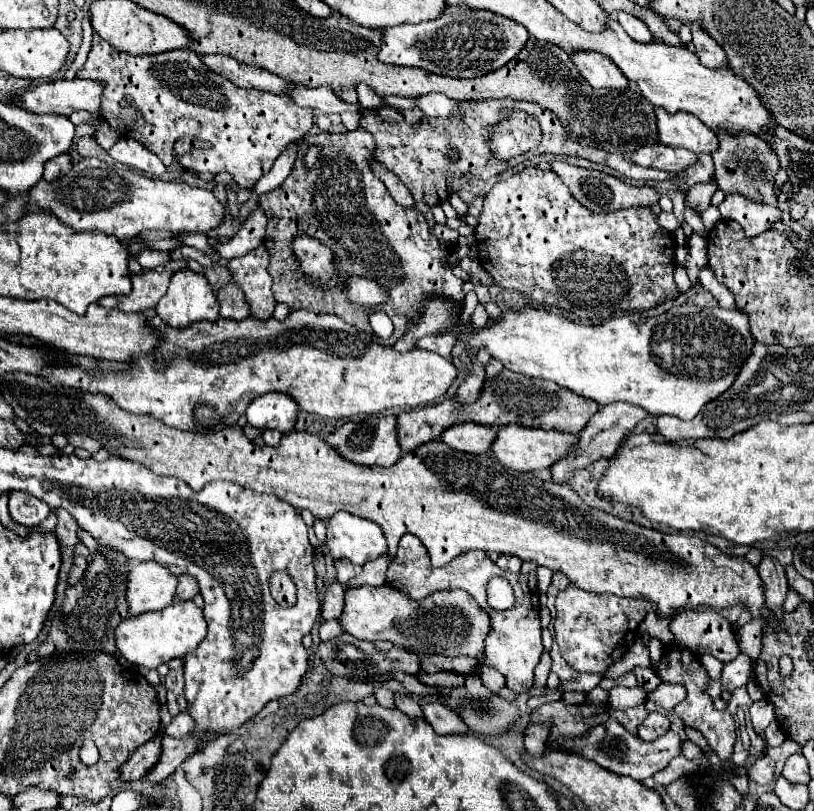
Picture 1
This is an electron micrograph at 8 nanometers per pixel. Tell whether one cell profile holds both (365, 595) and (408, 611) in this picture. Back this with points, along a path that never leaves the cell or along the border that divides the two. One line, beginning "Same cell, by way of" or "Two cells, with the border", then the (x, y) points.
Same cell, by way of (375, 603)

